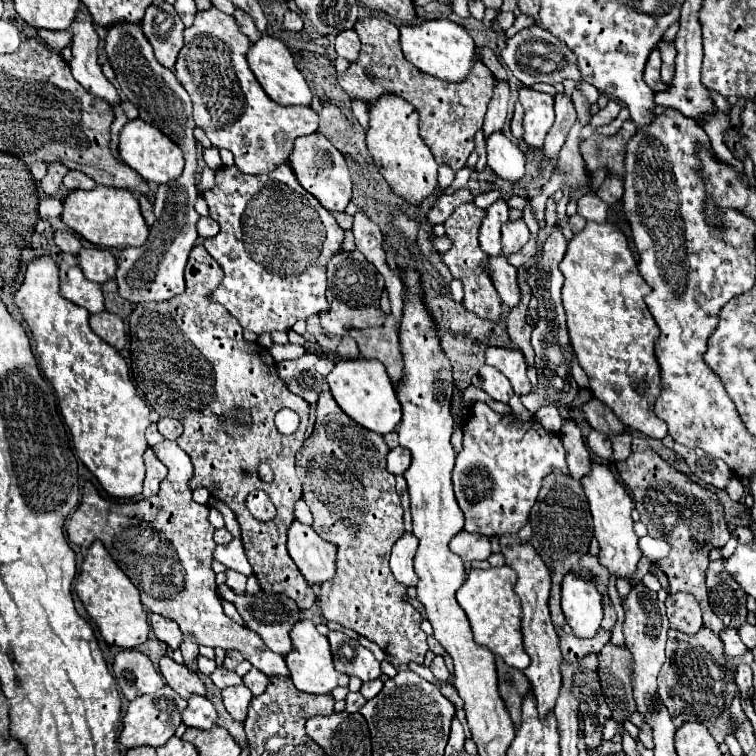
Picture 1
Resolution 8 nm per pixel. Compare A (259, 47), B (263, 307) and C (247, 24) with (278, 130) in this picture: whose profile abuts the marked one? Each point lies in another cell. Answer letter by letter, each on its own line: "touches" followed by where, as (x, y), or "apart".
A: touches (263, 88)
B: touches (259, 173)
C: touches (241, 29)

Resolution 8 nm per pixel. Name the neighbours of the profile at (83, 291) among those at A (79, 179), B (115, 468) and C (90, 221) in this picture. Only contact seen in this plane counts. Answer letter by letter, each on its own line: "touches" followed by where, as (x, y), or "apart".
A: apart
B: touches (68, 298)
C: apart

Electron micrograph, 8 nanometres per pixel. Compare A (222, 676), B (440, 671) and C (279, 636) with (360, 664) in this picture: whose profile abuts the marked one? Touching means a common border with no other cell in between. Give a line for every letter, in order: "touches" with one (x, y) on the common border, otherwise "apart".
A: apart
B: apart
C: apart

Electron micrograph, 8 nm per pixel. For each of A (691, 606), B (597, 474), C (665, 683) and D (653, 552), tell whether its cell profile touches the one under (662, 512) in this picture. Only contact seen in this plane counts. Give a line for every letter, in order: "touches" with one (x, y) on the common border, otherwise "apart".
A: touches (695, 598)
B: touches (627, 490)
C: touches (711, 629)
D: touches (665, 540)

